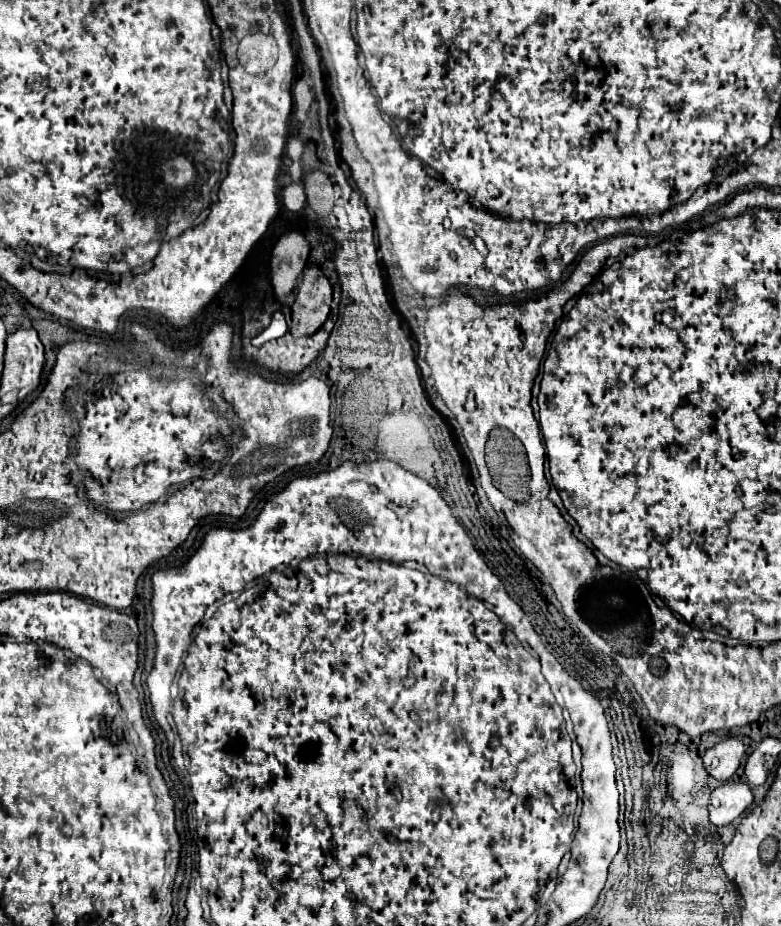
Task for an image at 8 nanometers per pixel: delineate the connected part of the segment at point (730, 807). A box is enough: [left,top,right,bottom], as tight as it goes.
[709,782,753,826]

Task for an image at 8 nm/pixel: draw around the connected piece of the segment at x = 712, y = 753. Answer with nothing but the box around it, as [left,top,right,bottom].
[703,738,745,780]

